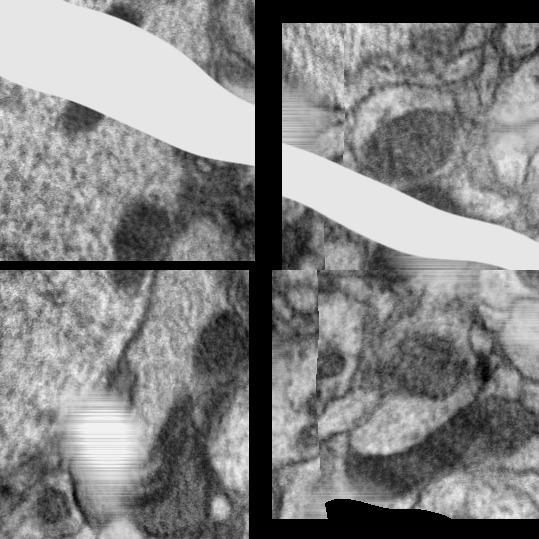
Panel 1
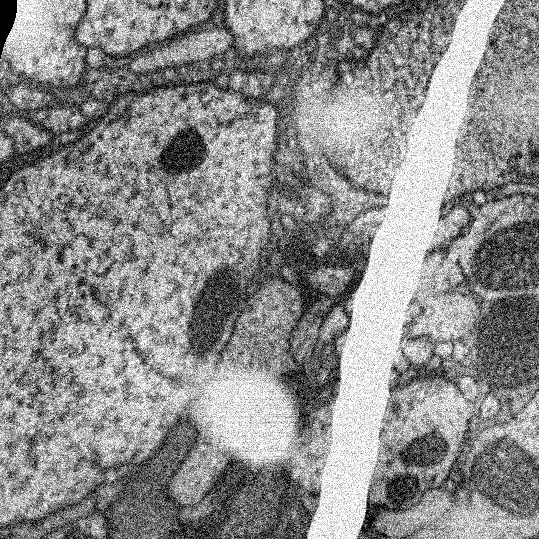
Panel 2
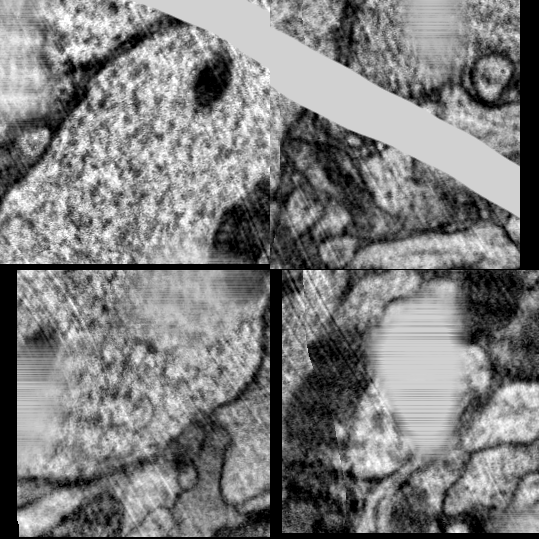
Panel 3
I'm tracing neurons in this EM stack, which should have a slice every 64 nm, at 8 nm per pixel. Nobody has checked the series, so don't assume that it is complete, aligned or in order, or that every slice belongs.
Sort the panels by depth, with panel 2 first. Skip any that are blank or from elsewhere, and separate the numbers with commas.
2, 1, 3

